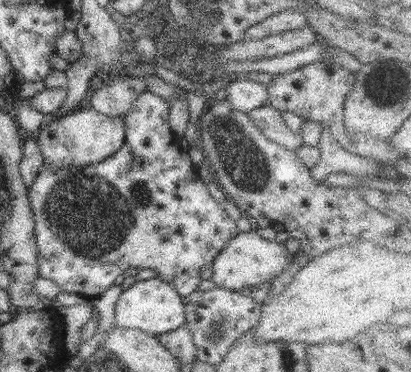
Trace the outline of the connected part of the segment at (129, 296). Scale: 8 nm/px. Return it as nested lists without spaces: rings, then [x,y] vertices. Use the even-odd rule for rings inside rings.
[[[151,278],[135,282],[124,290],[115,304],[115,326],[134,328],[159,336],[178,329],[185,323],[184,302],[177,289],[160,278]]]

